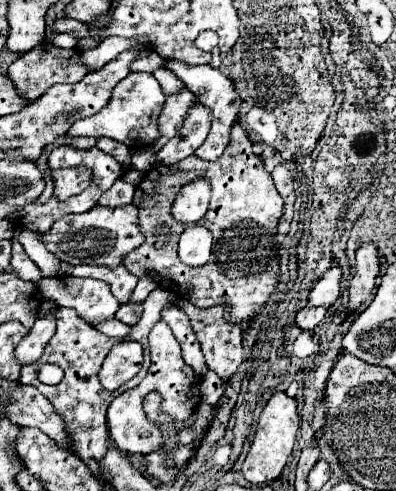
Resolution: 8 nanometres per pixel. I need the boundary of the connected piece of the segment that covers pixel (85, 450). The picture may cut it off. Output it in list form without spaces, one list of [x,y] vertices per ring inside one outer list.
[[[156,288],[146,298],[146,312],[142,314],[138,324],[134,326],[134,340],[138,340],[144,346],[144,361],[140,372],[132,381],[133,384],[124,384],[118,390],[114,391],[102,388],[102,384],[98,380],[100,366],[102,366],[106,354],[110,352],[110,348],[116,342],[120,342],[120,340],[118,338],[108,338],[108,336],[100,334],[96,328],[92,328],[90,324],[86,324],[84,320],[80,320],[80,316],[72,308],[58,308],[56,310],[56,332],[48,340],[48,344],[44,348],[44,356],[40,356],[40,360],[38,360],[40,364],[44,364],[44,362],[56,362],[66,372],[64,380],[60,384],[56,384],[56,386],[46,386],[46,384],[40,384],[38,378],[36,378],[36,368],[38,366],[34,366],[34,364],[22,366],[20,384],[30,384],[30,386],[38,388],[52,402],[52,406],[56,408],[56,412],[66,422],[66,430],[70,434],[74,452],[90,468],[92,474],[106,474],[104,468],[100,466],[100,460],[106,456],[106,452],[110,448],[110,436],[108,436],[108,428],[106,428],[106,410],[108,410],[108,406],[110,406],[110,402],[114,398],[122,392],[137,386],[148,373],[151,364],[148,336],[154,324],[156,324],[156,320],[160,318],[162,308],[166,306],[166,298],[168,298],[168,290]]]

